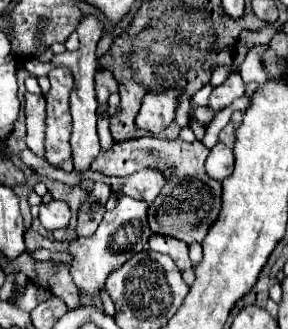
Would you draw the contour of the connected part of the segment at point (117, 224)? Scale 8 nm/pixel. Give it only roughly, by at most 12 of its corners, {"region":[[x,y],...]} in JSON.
{"region":[[116,196],[74,254],[74,284],[98,298],[108,274],[150,238],[148,202]]}

